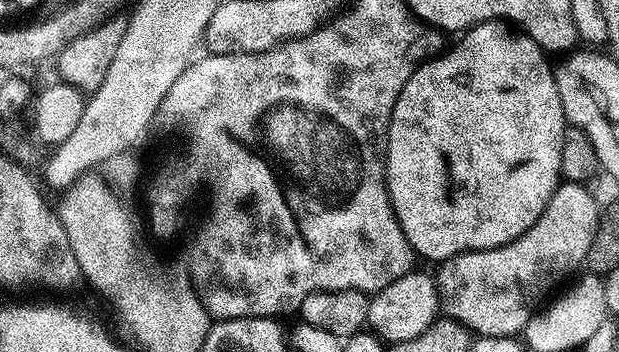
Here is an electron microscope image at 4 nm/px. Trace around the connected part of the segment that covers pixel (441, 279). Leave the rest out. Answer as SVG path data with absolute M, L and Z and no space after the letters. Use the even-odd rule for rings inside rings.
M561 182L538 221L522 237L501 247L463 251L443 260L434 271L440 311L477 336L519 336L537 310L540 295L546 294L571 271L579 272L585 266L602 212L588 189L582 183Z

